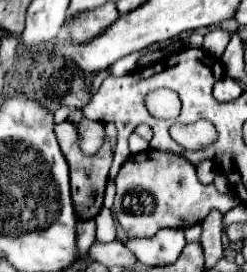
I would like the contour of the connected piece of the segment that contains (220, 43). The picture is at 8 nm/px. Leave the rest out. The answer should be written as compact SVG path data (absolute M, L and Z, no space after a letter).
M215 29L215 31L211 31L211 33L207 33L207 35L205 35L203 49L205 49L207 53L211 53L213 57L217 57L217 59L219 59L219 57L223 55L223 51L225 51L225 47L227 47L229 39L231 39L231 33L229 33L229 31Z

